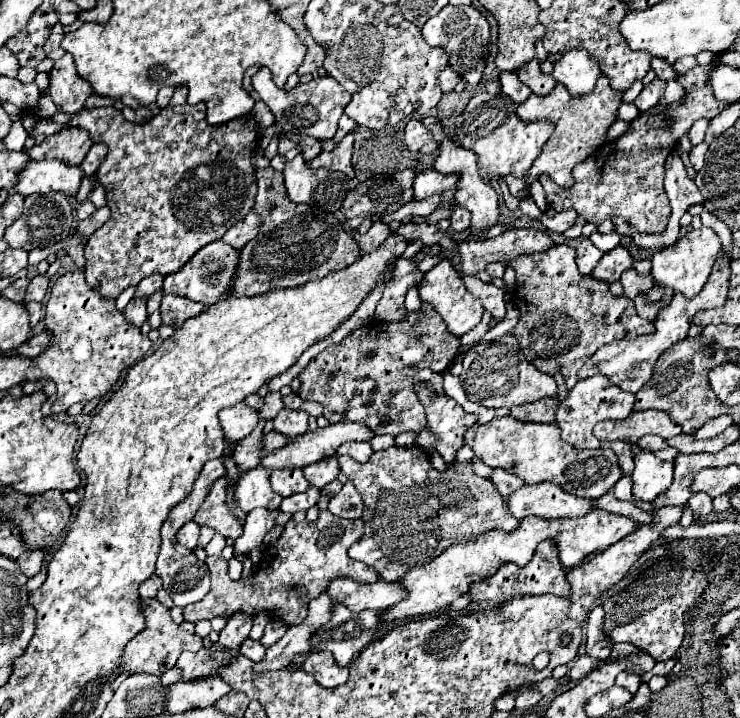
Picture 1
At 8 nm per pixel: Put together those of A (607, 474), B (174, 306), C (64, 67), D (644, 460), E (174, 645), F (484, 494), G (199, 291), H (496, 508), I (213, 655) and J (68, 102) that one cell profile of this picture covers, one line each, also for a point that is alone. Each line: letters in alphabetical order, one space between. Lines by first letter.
A
B
C J
D
E
F H
G
I

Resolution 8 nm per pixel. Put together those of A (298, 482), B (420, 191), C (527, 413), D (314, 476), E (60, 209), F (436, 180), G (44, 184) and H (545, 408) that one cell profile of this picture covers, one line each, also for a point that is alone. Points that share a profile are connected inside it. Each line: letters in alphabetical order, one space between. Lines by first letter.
A
B F
C H
D
E
G

